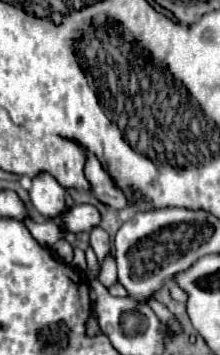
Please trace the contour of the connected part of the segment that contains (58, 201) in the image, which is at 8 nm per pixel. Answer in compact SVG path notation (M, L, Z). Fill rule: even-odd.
M42 173L36 179L32 179L30 201L32 201L32 207L42 217L58 219L66 209L64 195L66 195L66 189L62 185L58 185L58 181L54 177L50 177L48 173Z

